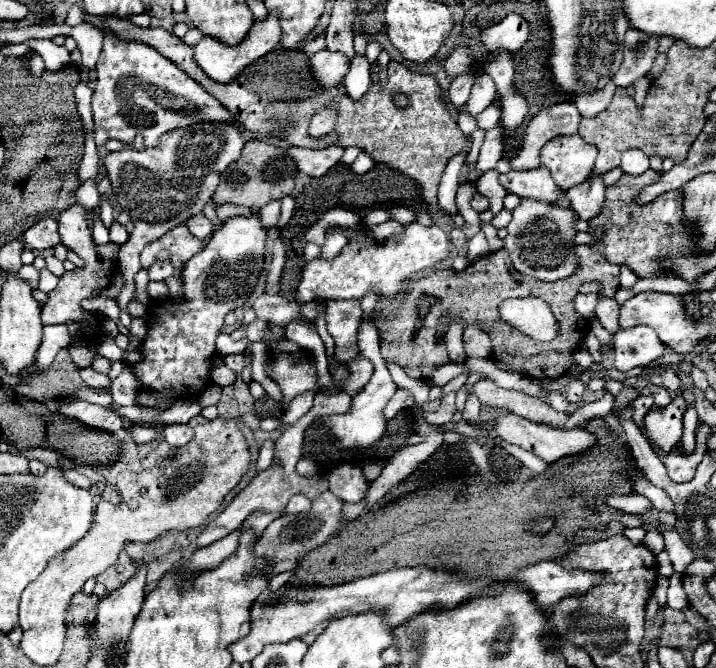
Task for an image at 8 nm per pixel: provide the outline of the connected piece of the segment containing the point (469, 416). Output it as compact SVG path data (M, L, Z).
M468 394L468 400L466 400L466 406L464 406L462 418L466 422L476 422L478 416L480 416L480 410L482 410L482 404L480 404L478 396L476 394Z

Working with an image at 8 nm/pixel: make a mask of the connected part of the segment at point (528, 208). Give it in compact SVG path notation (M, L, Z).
M522 198L520 206L512 210L512 222L508 224L508 236L504 238L504 248L510 252L514 268L526 276L534 276L544 282L554 282L574 274L578 262L572 242L572 236L576 234L572 220L574 210L554 208L550 202Z

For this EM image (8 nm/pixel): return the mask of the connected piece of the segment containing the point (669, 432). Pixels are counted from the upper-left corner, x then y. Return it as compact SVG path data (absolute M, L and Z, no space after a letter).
M682 394L674 396L666 408L652 408L644 416L644 426L648 436L664 452L674 450L682 438L682 414L686 410L686 400Z

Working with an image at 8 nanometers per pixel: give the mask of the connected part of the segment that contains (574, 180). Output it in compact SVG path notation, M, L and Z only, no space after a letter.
M578 134L556 136L542 148L540 162L552 172L554 182L562 190L588 180L596 160L596 148L584 142Z

